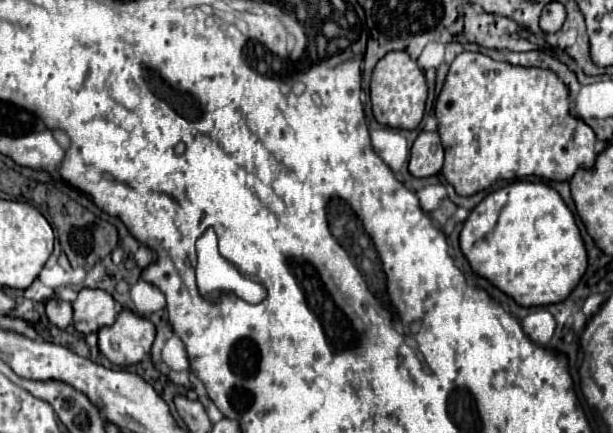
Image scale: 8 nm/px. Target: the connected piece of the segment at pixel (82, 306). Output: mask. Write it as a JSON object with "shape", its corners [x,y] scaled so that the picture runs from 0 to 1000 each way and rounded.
{"shape":[[[137,665],[121,693],[121,758],[134,771],[160,767],[170,753],[186,748],[189,711],[186,688],[170,670]]]}

